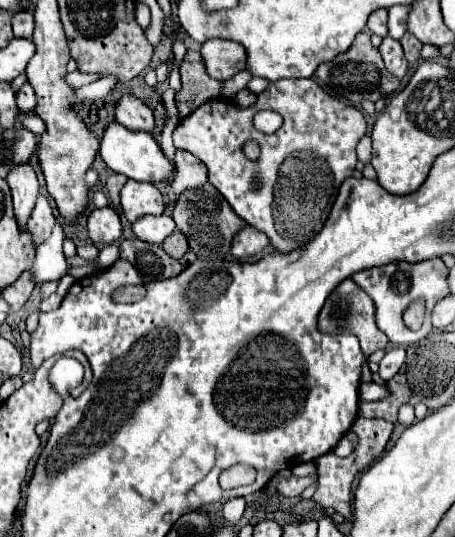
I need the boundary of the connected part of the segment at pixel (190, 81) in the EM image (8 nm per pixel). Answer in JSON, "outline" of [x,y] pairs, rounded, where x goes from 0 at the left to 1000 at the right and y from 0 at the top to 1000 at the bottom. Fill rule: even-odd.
{"outline":[[[415,91],[398,117],[398,169],[385,177],[393,222],[424,210],[442,192],[477,184],[481,169],[486,155],[455,140],[442,102]]]}

